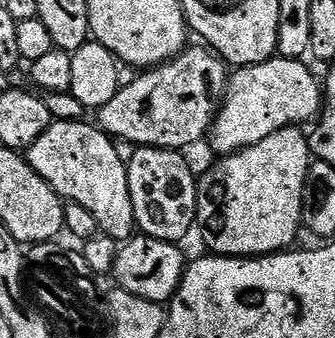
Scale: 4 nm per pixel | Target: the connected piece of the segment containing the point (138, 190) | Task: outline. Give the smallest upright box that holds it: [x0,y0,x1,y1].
[127,147,197,244]

